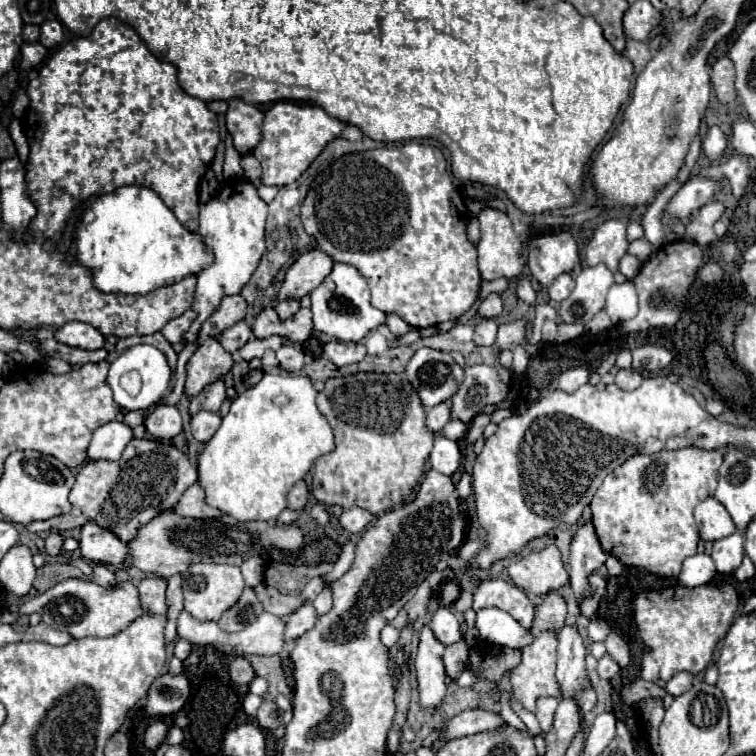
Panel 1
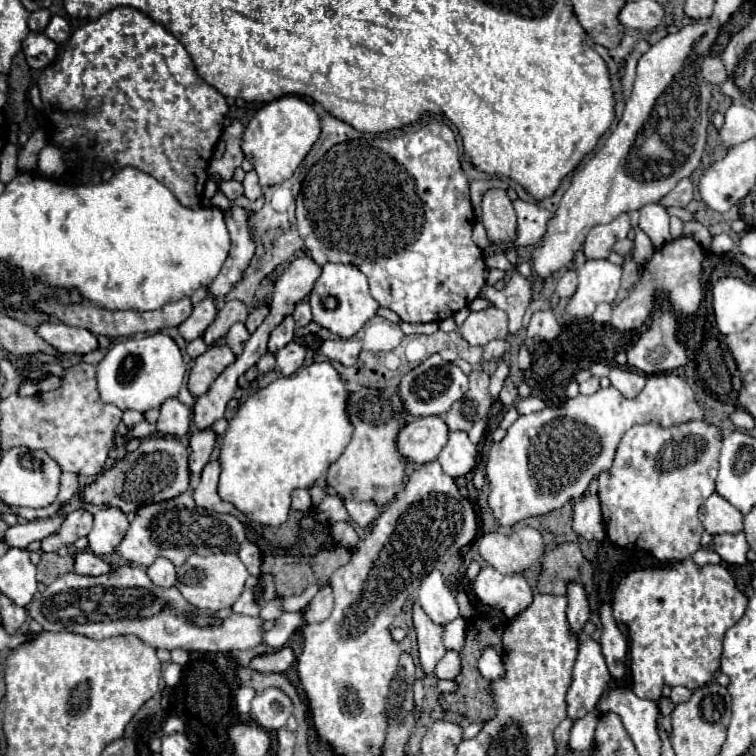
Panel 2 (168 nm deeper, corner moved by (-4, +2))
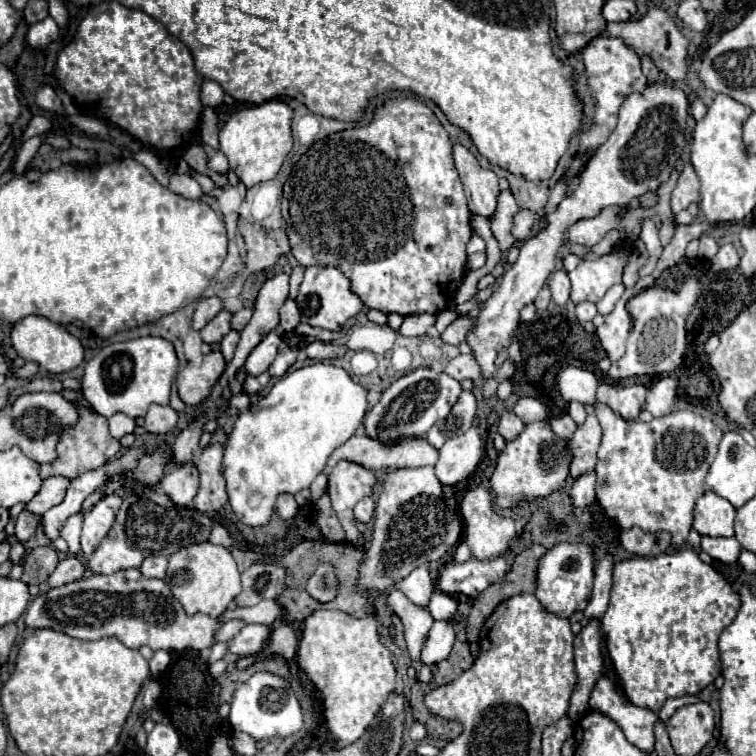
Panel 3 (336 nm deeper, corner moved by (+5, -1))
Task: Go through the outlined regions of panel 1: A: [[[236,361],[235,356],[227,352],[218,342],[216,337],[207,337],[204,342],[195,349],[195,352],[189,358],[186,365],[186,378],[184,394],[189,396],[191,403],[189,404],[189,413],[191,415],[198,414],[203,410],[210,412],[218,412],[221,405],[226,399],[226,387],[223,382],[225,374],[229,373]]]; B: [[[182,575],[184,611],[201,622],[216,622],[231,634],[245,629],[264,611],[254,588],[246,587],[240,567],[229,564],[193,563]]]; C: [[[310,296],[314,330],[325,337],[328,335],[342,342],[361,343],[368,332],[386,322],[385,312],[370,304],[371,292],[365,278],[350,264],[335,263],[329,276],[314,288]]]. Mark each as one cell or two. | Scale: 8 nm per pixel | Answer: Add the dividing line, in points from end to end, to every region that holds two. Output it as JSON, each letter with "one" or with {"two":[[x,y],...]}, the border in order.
{"A":{"two":[[222,379],[208,383],[194,396],[190,397]]},"B":{"two":[[245,586],[234,604],[220,616],[216,623]]},"C":"one"}

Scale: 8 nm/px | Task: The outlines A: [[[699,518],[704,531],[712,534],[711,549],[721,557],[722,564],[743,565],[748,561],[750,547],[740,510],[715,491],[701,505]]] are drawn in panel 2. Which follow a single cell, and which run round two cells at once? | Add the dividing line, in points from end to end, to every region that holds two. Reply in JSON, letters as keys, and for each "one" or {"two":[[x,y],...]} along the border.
{"A":{"two":[[743,531],[737,533],[716,533],[713,536]]}}

